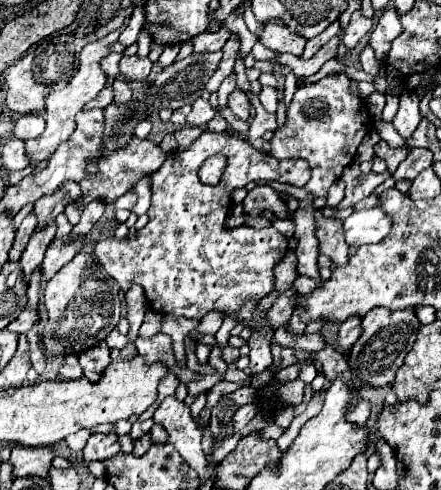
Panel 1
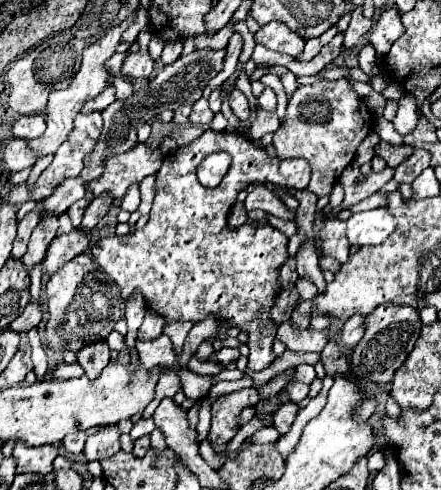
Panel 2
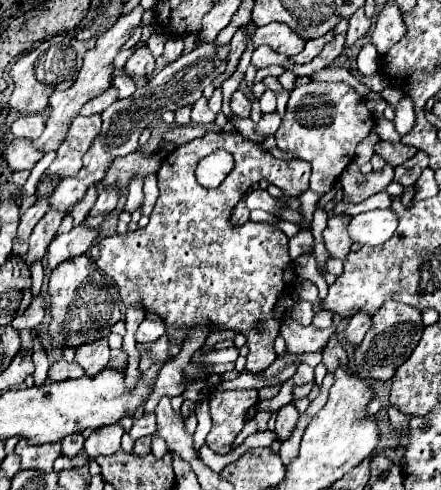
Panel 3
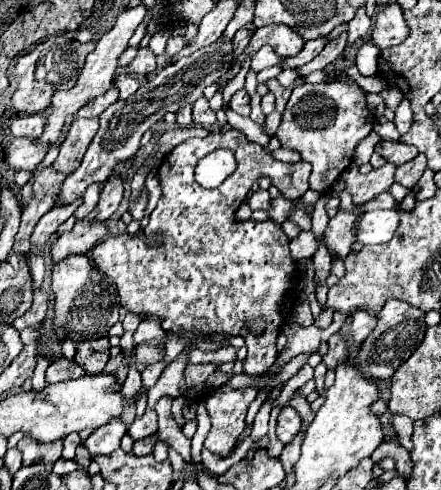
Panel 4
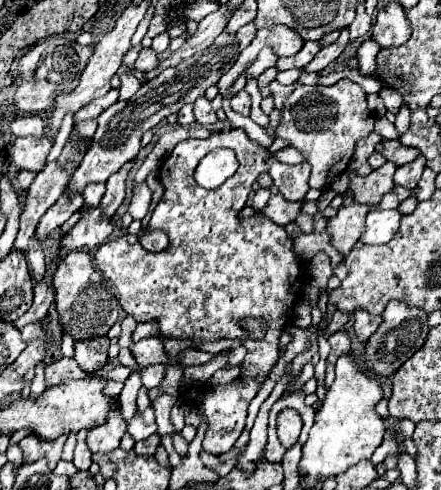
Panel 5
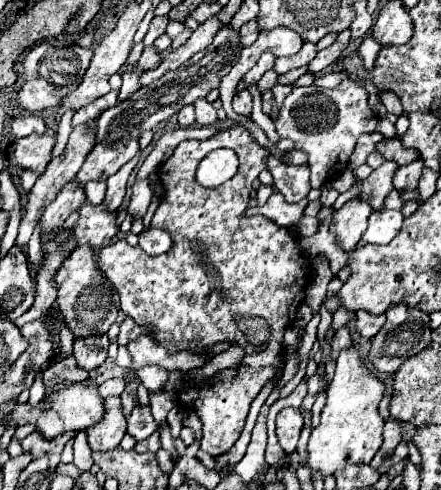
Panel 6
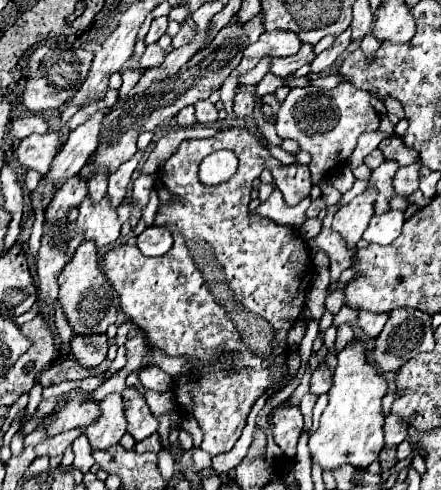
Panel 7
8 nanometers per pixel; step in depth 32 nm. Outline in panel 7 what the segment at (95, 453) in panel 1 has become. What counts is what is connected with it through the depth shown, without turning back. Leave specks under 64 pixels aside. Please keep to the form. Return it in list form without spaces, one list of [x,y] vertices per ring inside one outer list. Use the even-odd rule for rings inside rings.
[[[108,394],[100,402],[100,416],[86,428],[86,436],[94,450],[116,446],[126,432],[124,406],[120,394]]]

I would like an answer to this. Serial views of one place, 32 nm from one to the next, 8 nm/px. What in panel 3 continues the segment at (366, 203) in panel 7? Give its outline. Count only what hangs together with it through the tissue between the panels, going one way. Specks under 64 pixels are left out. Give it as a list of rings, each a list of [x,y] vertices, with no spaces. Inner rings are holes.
[[[336,214],[328,220],[328,226],[324,230],[324,244],[332,258],[346,260],[352,240],[348,234],[348,222],[352,220],[350,214]]]

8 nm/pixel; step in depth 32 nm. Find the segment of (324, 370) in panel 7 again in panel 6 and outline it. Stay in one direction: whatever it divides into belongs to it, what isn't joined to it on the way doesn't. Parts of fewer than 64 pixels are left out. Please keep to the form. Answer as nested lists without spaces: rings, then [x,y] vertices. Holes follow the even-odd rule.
[[[314,374],[310,380],[308,380],[308,392],[310,394],[318,394],[322,390],[328,388],[328,382],[326,382],[326,374]]]

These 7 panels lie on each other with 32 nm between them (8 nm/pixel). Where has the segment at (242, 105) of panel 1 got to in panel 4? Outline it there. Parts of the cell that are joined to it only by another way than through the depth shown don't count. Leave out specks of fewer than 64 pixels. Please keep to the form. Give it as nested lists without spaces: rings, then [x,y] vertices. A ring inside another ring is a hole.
[[[238,90],[232,100],[230,100],[230,108],[242,116],[250,114],[250,96],[246,94],[246,90]]]

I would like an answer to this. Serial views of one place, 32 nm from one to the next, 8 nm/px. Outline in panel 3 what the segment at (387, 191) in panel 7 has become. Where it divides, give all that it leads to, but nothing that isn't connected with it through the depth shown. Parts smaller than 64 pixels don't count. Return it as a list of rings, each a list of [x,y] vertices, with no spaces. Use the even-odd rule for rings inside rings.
[[[352,162],[340,176],[344,192],[348,194],[352,204],[364,202],[366,198],[386,190],[386,186],[392,180],[394,180],[394,168],[390,164],[386,164],[382,170],[372,170],[370,174],[362,174],[358,170],[358,164]]]

